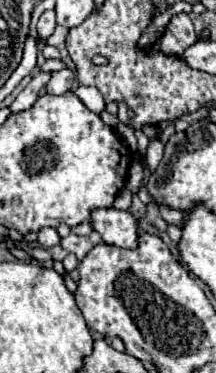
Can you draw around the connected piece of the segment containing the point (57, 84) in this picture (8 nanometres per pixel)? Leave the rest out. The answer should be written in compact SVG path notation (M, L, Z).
M64 68L64 70L60 70L60 72L52 72L50 82L46 84L46 92L48 92L48 94L64 94L64 92L70 90L72 82L74 82L72 70Z

